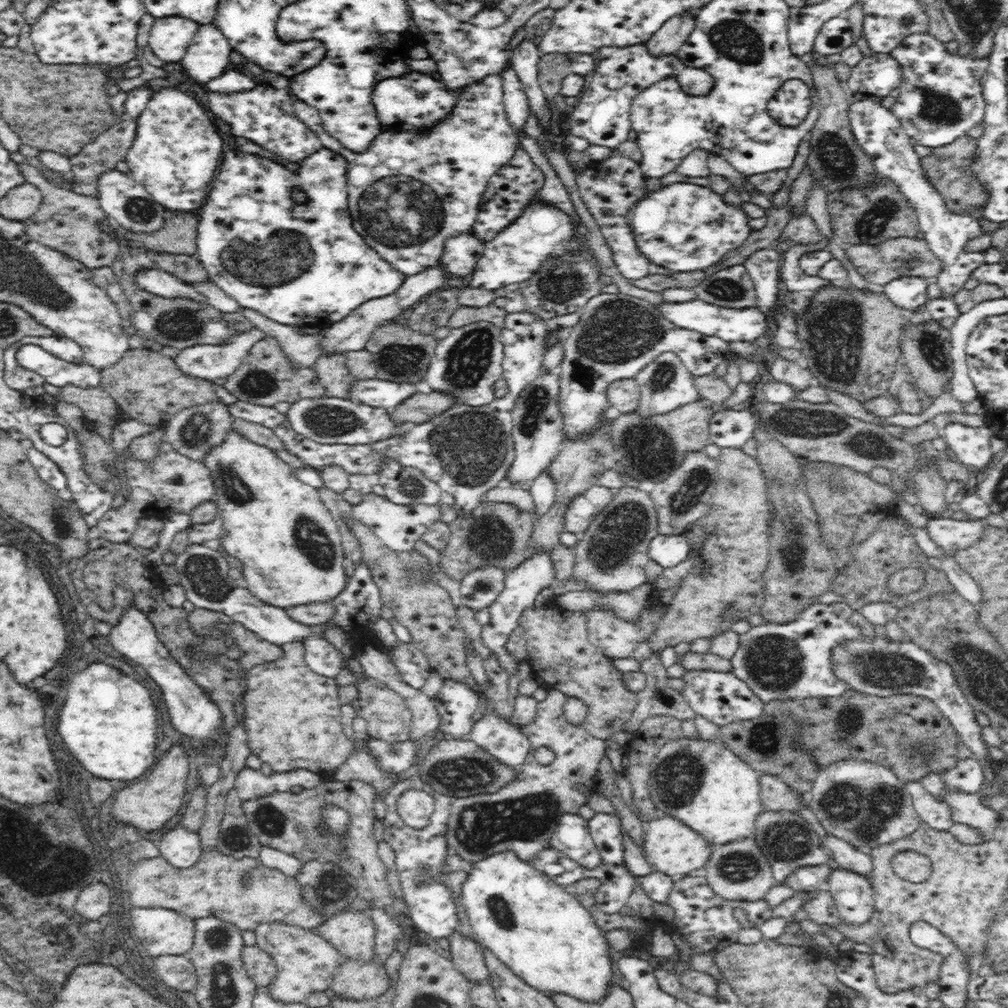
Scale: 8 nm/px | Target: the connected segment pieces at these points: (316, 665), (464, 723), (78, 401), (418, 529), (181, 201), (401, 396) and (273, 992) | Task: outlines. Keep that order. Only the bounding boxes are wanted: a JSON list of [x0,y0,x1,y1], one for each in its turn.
[[302,636,344,678],[433,679,480,738],[54,386,120,443],[351,493,441,551],[125,88,224,213],[349,378,417,410],[253,922,347,1004]]

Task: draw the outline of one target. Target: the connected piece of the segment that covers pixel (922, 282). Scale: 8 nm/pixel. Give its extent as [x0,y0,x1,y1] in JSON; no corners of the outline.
[883,276,930,310]

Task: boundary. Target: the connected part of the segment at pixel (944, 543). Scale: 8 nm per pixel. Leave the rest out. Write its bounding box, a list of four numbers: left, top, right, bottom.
[926,517,990,554]

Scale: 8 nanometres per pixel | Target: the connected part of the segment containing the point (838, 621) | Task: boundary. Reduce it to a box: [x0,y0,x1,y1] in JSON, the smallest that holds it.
[730,601,874,703]

